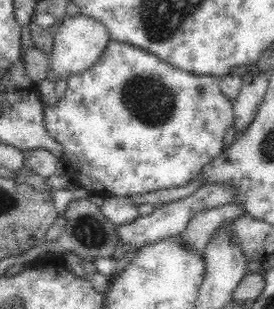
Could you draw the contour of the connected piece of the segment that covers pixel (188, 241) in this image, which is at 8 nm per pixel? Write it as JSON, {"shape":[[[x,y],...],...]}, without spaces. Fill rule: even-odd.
{"shape":[[[239,201],[230,202],[224,206],[203,209],[201,212],[193,213],[186,231],[181,233],[183,243],[204,256],[211,235],[226,221],[232,222],[244,216],[244,207],[241,205],[243,204]]]}

